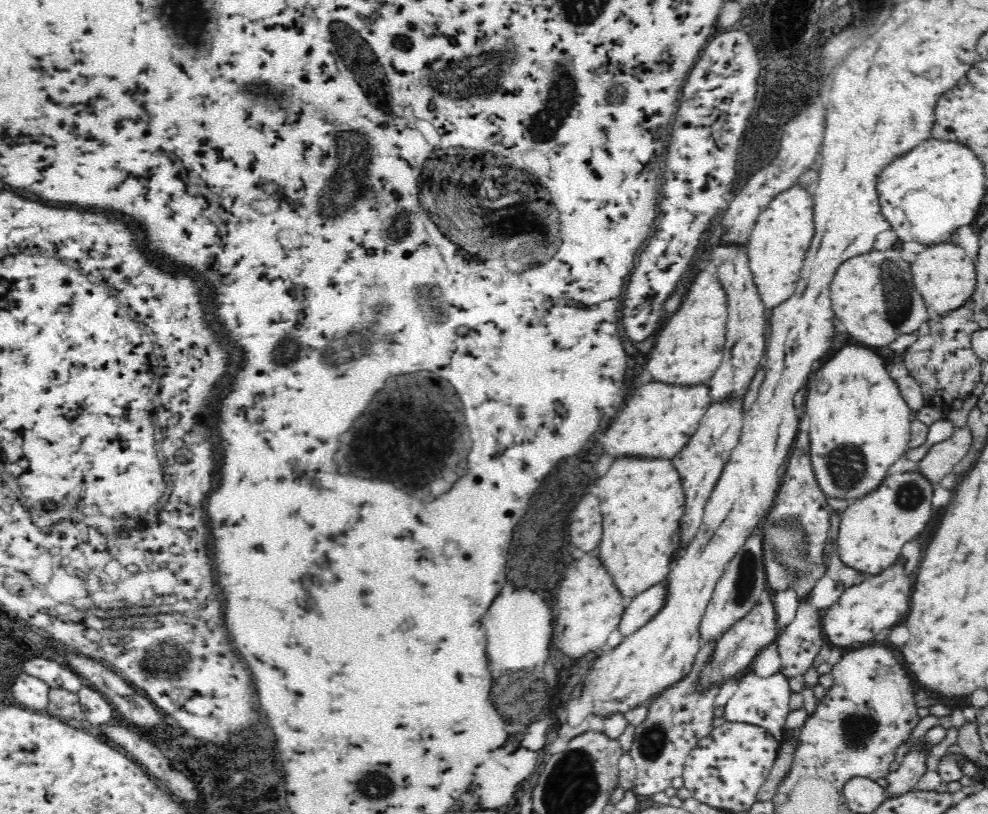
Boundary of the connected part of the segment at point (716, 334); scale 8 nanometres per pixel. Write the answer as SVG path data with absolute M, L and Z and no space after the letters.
M702 270L688 290L680 310L660 330L656 346L648 358L648 370L658 382L704 384L714 376L724 356L727 294L717 275Z

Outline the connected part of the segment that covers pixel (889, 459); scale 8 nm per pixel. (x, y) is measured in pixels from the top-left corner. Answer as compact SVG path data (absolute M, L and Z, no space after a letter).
M854 344L844 346L824 366L809 378L804 414L809 418L812 472L821 491L829 497L855 500L866 496L887 477L888 468L905 456L914 417L911 408L900 394L897 382L886 372L883 354L858 348Z

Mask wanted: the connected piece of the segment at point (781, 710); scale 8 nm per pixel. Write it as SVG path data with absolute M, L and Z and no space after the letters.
M749 671L740 678L740 688L728 700L725 705L724 717L726 721L744 722L754 724L772 733L779 742L784 738L785 723L790 714L790 694L792 689L789 686L789 679L786 674L777 672L773 676L762 678L754 671Z

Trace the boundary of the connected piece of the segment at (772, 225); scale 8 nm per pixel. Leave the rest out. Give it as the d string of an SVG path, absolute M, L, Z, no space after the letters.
M796 184L769 202L756 219L747 242L747 257L766 309L774 309L788 300L800 280L805 254L815 234L814 196L811 189Z

